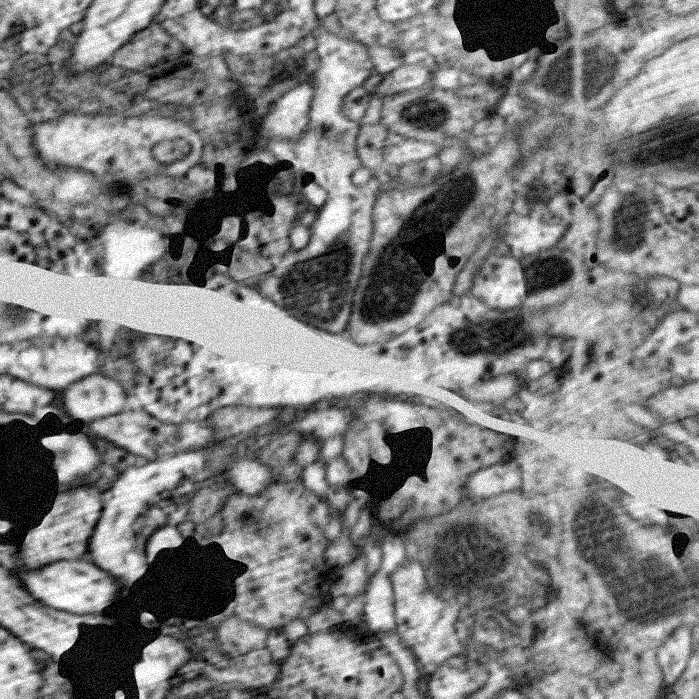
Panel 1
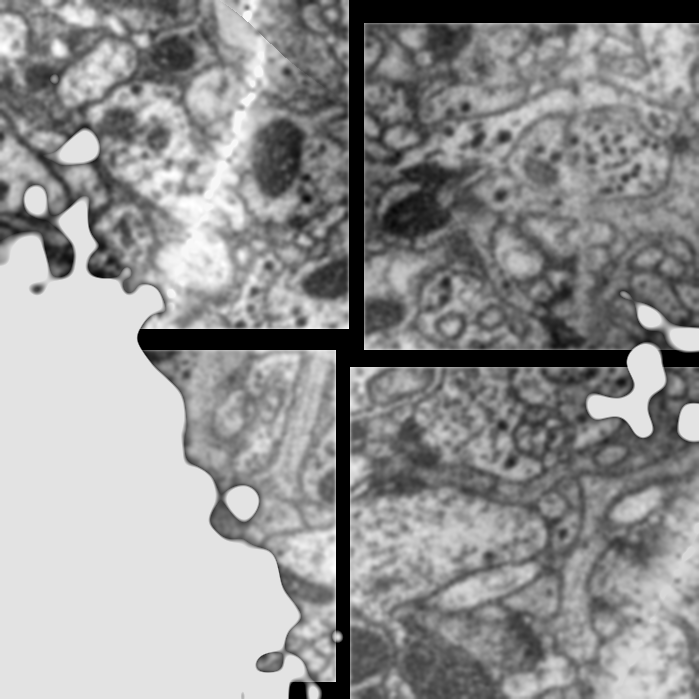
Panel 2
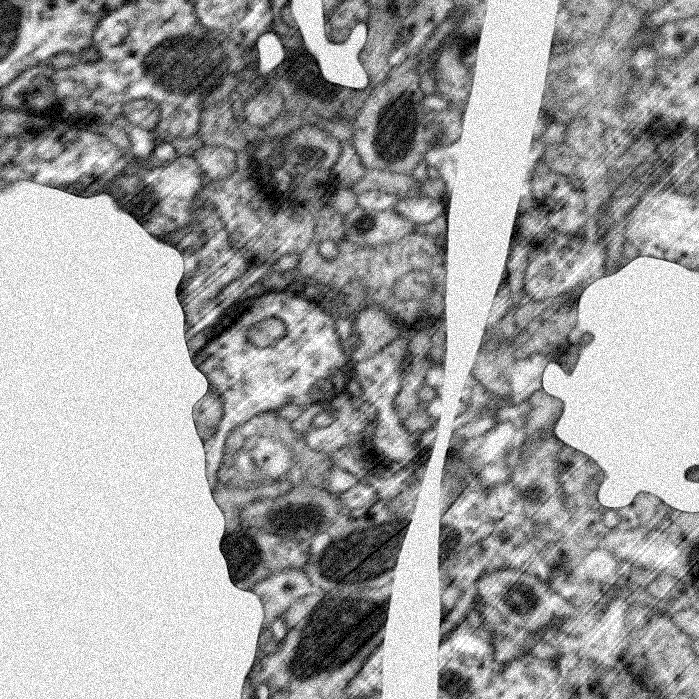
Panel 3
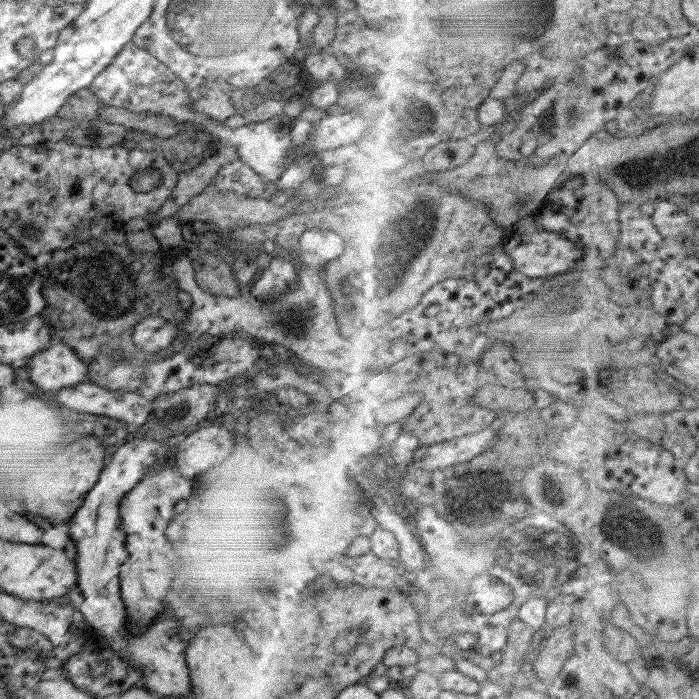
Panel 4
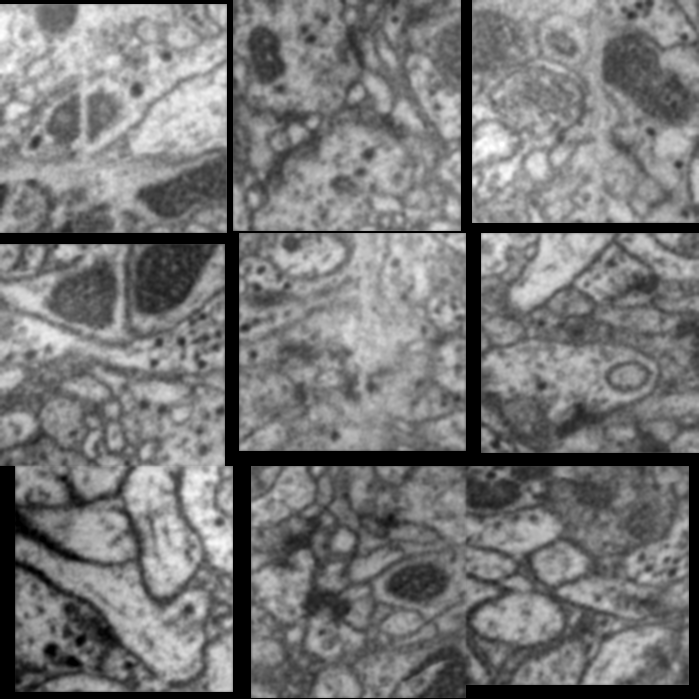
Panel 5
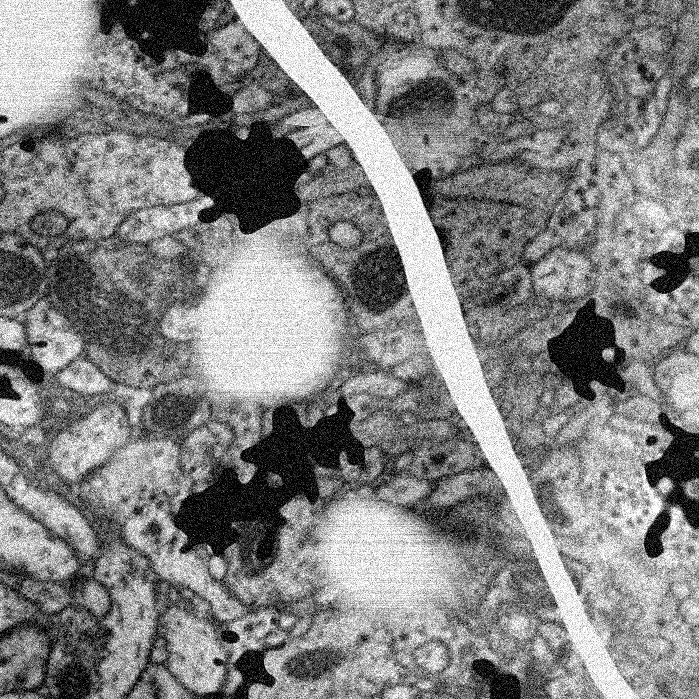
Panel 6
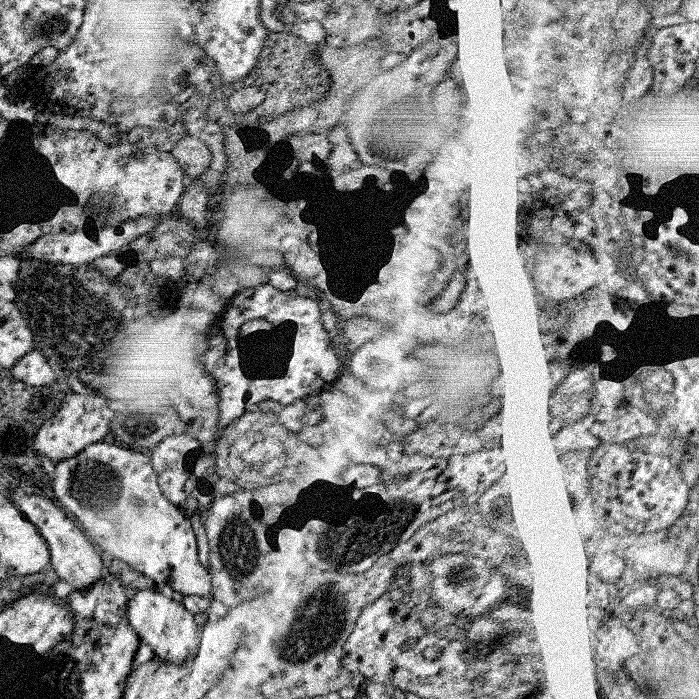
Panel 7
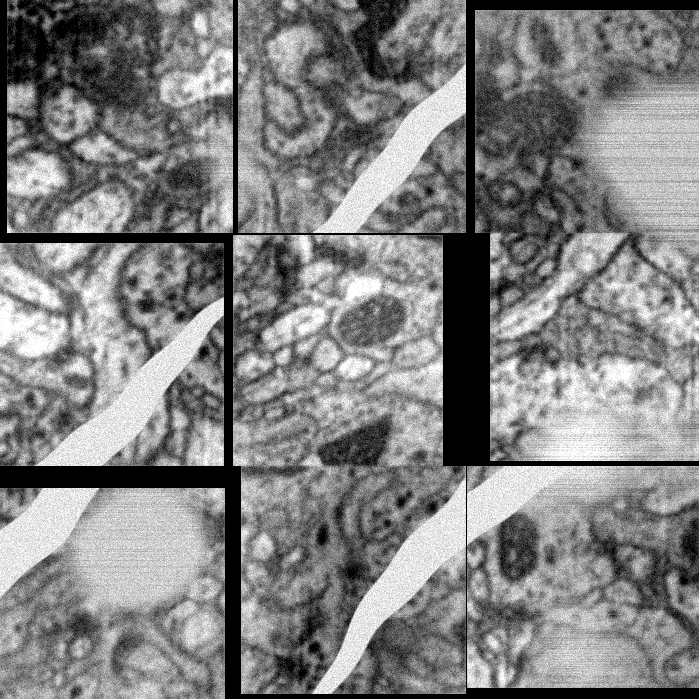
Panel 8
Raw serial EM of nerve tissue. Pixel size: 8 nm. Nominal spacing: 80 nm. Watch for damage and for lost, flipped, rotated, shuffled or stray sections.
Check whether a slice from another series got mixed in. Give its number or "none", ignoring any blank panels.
none

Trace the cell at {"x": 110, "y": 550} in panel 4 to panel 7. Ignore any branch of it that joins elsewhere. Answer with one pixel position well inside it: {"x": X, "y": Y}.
{"x": 80, "y": 684}

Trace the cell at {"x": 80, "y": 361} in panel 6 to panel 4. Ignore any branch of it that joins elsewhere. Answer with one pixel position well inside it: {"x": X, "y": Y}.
{"x": 87, "y": 397}

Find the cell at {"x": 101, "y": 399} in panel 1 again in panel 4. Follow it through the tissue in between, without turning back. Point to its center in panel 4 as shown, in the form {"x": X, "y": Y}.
{"x": 57, "y": 367}

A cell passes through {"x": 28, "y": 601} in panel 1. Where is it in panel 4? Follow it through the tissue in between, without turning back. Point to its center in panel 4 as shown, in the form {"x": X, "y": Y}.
{"x": 159, "y": 653}

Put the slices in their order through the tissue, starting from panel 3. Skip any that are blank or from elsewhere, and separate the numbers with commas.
3, 7, 2, 6, 8, 4, 5, 1

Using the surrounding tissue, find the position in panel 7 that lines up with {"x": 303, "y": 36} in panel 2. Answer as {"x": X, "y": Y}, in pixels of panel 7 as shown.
{"x": 284, "y": 439}

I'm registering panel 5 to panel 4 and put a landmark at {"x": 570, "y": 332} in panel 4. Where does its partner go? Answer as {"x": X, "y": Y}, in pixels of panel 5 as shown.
{"x": 342, "y": 337}

